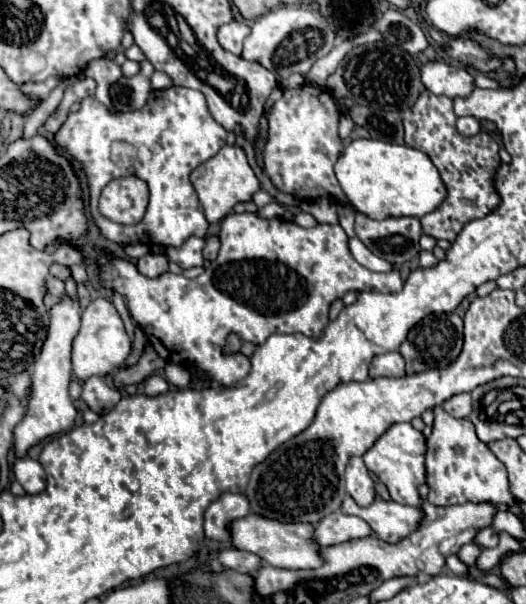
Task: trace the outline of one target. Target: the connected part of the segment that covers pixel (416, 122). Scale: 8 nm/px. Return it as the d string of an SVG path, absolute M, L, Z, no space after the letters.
M422 91L416 103L404 113L404 141L408 147L414 147L418 151L424 151L430 161L440 171L440 177L446 185L446 199L436 207L432 213L424 215L420 219L422 229L426 235L434 239L446 239L454 241L460 233L462 225L484 217L484 213L490 213L498 203L500 197L494 191L492 177L496 173L496 167L500 165L498 157L498 145L488 133L478 133L474 137L462 137L456 131L456 115L452 109L450 97L438 97L434 93Z

